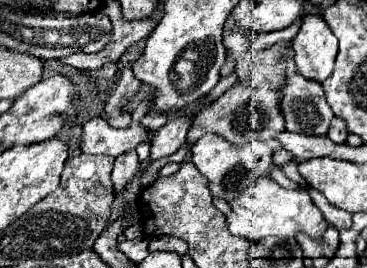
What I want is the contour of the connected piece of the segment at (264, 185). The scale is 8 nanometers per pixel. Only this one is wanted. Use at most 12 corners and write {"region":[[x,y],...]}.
{"region":[[257,180],[233,208],[233,236],[323,238],[307,192]]}

